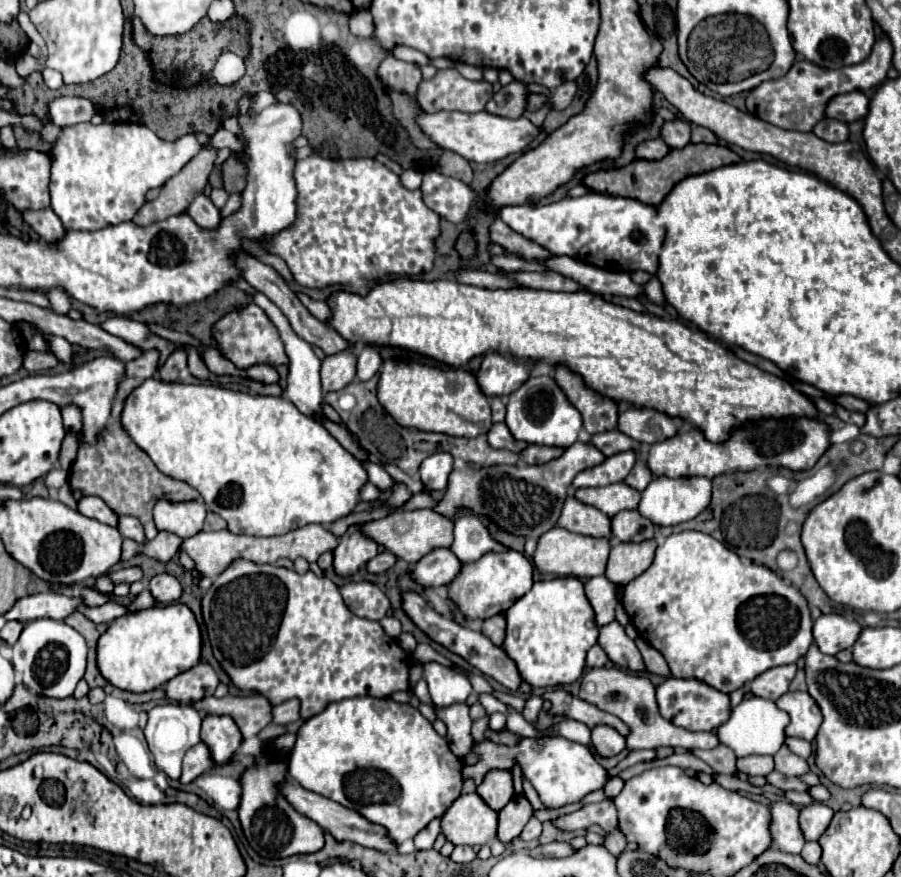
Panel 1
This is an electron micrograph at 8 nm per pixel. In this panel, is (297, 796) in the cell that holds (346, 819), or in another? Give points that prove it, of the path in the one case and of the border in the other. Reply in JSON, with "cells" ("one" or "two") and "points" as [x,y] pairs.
{"cells":"one","points":[[307,805]]}

